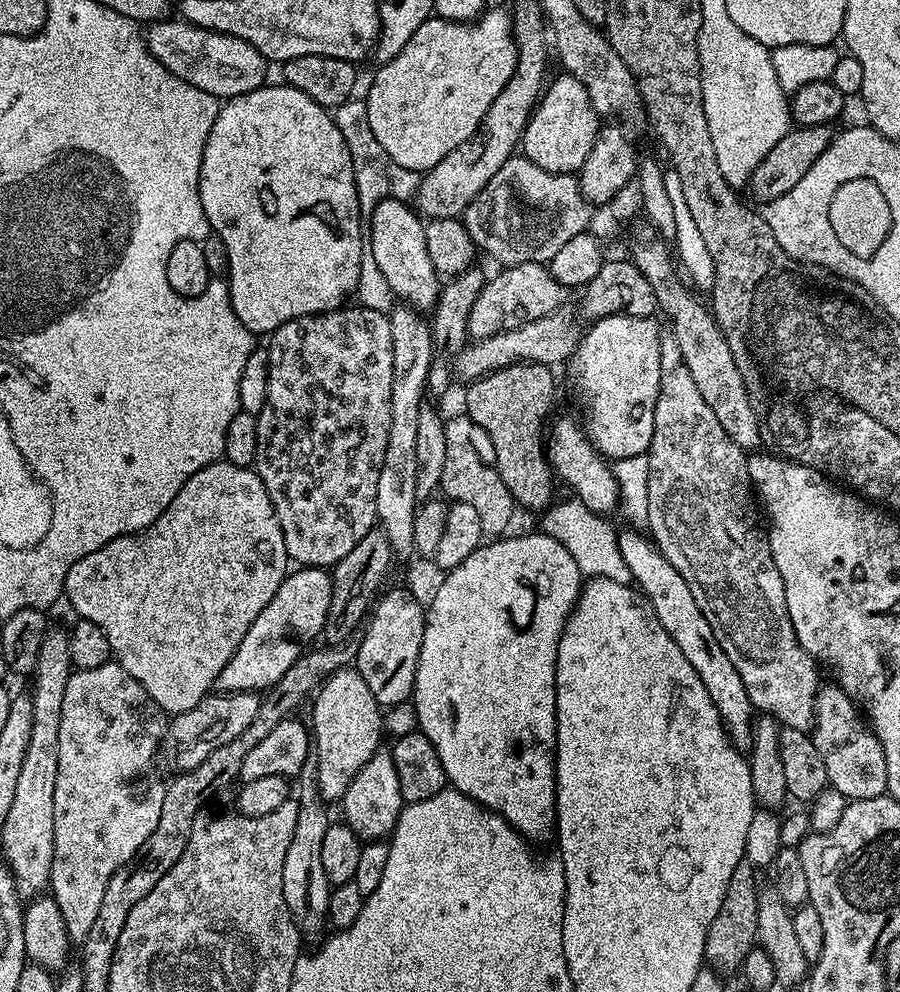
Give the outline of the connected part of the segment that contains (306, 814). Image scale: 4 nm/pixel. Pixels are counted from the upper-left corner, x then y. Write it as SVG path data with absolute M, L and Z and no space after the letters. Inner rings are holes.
M310 750L303 762L302 770L296 777L299 802L297 825L294 828L289 849L286 850L286 860L282 870L283 901L290 910L293 919L298 924L301 933L308 939L318 935L324 924L329 910L329 894L332 885L326 878L322 863L323 836L332 823L326 812L326 802L318 790L318 754Z

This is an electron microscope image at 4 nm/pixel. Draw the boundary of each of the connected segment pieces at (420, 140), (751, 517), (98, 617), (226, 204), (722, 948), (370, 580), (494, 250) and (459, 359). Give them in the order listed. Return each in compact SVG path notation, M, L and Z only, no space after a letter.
M489 7L471 22L430 18L414 30L410 42L394 58L379 65L368 88L369 122L379 145L406 170L425 173L438 166L450 150L458 150L480 130L494 98L502 94L506 82L516 69L516 38L512 35L512 18L500 8Z
M664 334L660 337L660 389L658 390L658 402L654 406L654 434L646 455L650 466L646 528L651 539L662 555L668 559L670 566L674 566L674 570L678 570L678 574L682 574L682 578L686 578L686 586L690 586L690 591L694 593L694 602L698 602L702 614L706 614L706 622L710 622L710 626L714 630L714 638L718 638L718 646L722 646L722 650L726 650L726 658L730 658L730 662L734 662L734 670L738 670L738 674L742 674L742 682L746 686L746 694L750 694L753 709L775 717L783 727L808 732L816 713L816 694L821 687L822 679L820 680L819 674L816 673L818 671L816 661L810 654L806 654L806 650L802 650L802 646L794 634L794 626L790 622L790 610L786 610L786 590L782 586L782 574L778 574L778 566L774 566L774 554L770 550L768 533L762 523L762 512L758 507L757 497L754 495L752 480L748 477L748 456L745 449L736 445L730 438L730 434L726 434L726 430L722 430L722 422L718 422L718 418L714 418L714 410L710 410L710 406L706 406L706 398L702 398L702 394L698 391L698 385L694 383L694 377L690 374L685 359L682 358L682 350L678 348L678 342L671 334Z
M221 458L191 476L182 486L182 490L174 494L174 502L166 506L164 513L151 526L141 532L132 532L129 536L114 538L106 542L106 546L94 550L94 554L86 554L86 558L78 558L78 562L70 566L70 574L66 574L63 595L66 600L68 596L79 619L94 622L94 626L102 626L102 631L110 642L115 663L121 664L126 674L130 674L130 678L134 678L143 686L146 694L154 698L156 705L165 714L175 714L194 710L194 706L198 706L198 702L202 702L204 697L215 689L218 674L222 674L226 662L234 658L234 650L238 650L242 638L246 638L246 630L250 630L250 626L254 626L254 618L258 618L258 614L266 610L266 602L270 602L270 598L278 594L278 586L282 586L284 577L289 571L290 561L286 542L282 538L282 526L278 526L278 518L274 514L274 506L270 502L270 494L266 494L266 486L262 478L252 468L234 466L230 461Z
M283 82L269 83L262 88L255 88L241 96L225 99L220 106L218 118L214 118L214 126L210 126L210 138L206 138L206 150L202 158L200 171L200 197L202 210L208 219L209 229L222 238L228 255L228 293L232 309L237 318L254 334L270 334L278 326L303 316L317 316L320 312L332 312L341 307L344 300L353 291L357 291L360 282L360 259L366 251L366 228L360 225L362 215L359 208L358 190L355 188L354 166L351 162L350 150L338 126L333 113L324 108L314 98L302 94L302 90L292 88Z
M747 862L734 866L734 874L730 874L730 883L726 885L726 895L722 898L722 906L718 914L714 914L714 922L710 922L710 930L704 947L704 958L707 967L717 973L735 973L743 964L746 954L757 947L758 934L758 883L757 869Z
M377 526L371 528L358 543L353 544L346 558L342 558L334 565L330 572L332 578L330 610L326 614L322 633L327 643L340 644L361 631L366 617L371 613L385 587L384 579L388 576L388 567L391 566L392 560L394 561L394 553L390 542L383 529Z
M514 154L502 166L502 170L498 170L498 174L494 174L494 178L490 178L488 185L476 195L474 202L470 202L470 206L466 206L466 210L462 213L462 219L466 230L470 234L470 238L476 243L477 249L481 253L484 252L488 256L493 256L497 260L497 265L511 266L513 264L521 264L522 262L534 262L535 264L548 264L554 258L554 254L558 254L558 250L562 250L562 246L566 246L566 242L570 242L570 238L574 238L578 234L589 231L588 223L592 220L593 205L580 192L580 181L575 175L567 172L551 172L550 170L542 170L542 166L534 166L534 162L530 162L523 154Z
M561 310L546 318L537 318L535 322L526 322L526 326L505 328L498 334L487 336L475 342L469 342L459 349L452 362L452 370L457 381L471 382L480 380L492 372L510 366L511 364L547 364L549 366L563 365L580 345L582 335L581 321Z

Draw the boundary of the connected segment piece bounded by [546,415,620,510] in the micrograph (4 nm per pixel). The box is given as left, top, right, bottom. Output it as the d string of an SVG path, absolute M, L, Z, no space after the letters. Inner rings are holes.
M559 415L551 421L550 431L546 436L546 455L549 464L552 465L553 473L555 473L559 479L561 476L561 478L564 479L574 491L576 491L573 492L575 499L582 501L587 508L604 510L600 508L613 507L615 509L620 498L620 488L616 485L616 475L612 473L609 461L596 451L595 446L593 446L592 441L588 439L581 421L577 419L577 417L575 420L572 416L558 416Z

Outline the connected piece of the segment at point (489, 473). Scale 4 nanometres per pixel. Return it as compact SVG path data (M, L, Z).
M459 414L453 420L449 419L444 426L446 436L446 463L442 469L442 482L439 491L449 501L471 506L478 513L482 522L485 537L500 538L509 531L512 524L512 508L514 501L510 490L506 490L506 482L502 482L495 467L487 459L480 457L476 444L472 441L474 425L467 415Z

